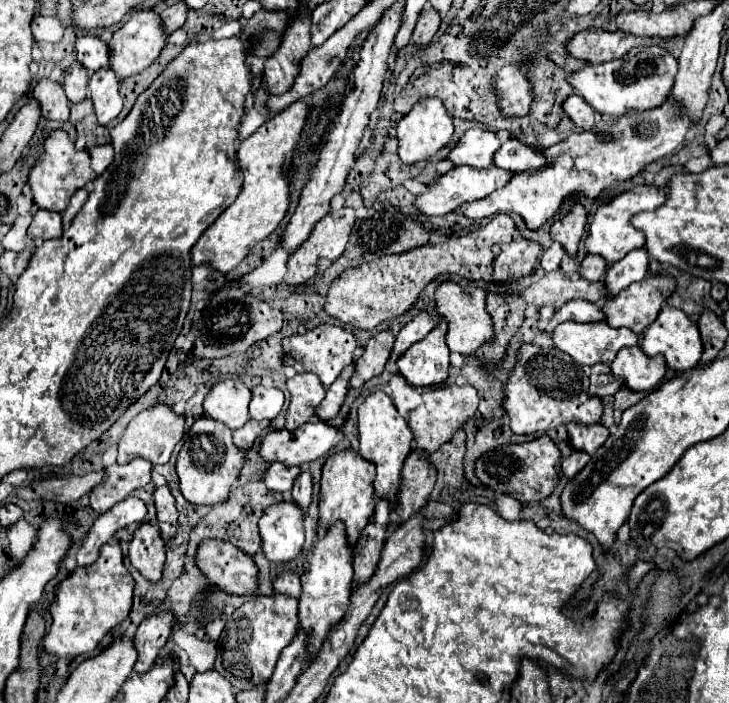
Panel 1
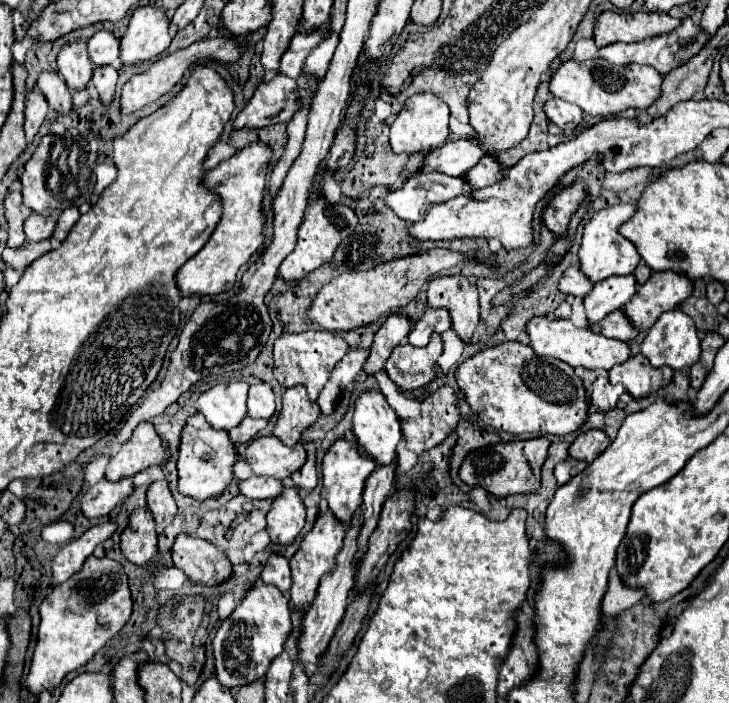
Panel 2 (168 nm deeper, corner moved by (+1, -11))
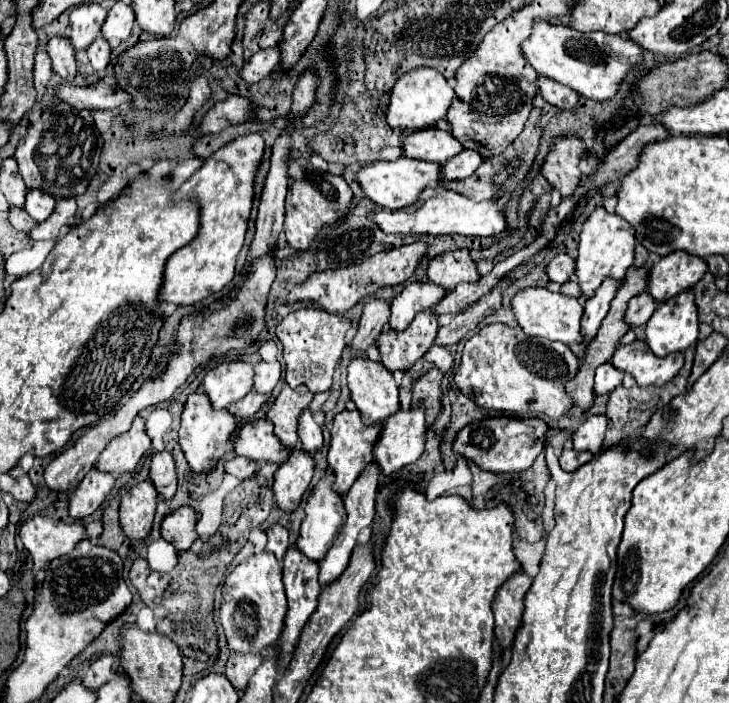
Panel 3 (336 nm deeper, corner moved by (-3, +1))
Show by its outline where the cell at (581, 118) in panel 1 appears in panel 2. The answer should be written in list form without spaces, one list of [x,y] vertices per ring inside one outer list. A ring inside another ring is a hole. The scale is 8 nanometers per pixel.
[[[551,98],[551,100],[545,102],[545,114],[547,114],[547,118],[549,118],[555,126],[559,126],[559,128],[565,130],[565,132],[567,132],[567,130],[575,130],[575,128],[579,126],[581,118],[583,118],[581,108],[577,108],[577,106],[571,104],[571,102],[555,100],[555,98]]]

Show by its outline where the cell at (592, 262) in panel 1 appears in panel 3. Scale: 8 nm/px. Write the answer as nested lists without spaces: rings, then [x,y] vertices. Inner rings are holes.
[[[559,252],[547,266],[547,276],[551,282],[565,284],[571,280],[573,274],[575,274],[575,258],[569,256],[567,252]]]

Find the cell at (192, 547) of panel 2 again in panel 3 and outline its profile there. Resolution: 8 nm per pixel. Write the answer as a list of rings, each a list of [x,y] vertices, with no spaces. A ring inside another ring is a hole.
[[[183,506],[165,516],[165,520],[161,524],[161,534],[179,552],[187,552],[187,550],[191,550],[193,542],[199,538],[195,532],[195,524],[197,524],[195,510],[189,506]]]

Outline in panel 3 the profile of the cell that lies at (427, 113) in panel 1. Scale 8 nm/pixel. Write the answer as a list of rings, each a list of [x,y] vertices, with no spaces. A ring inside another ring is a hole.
[[[417,68],[403,74],[391,90],[391,102],[387,110],[387,124],[395,130],[423,130],[435,126],[441,118],[447,116],[447,110],[455,98],[449,82],[435,68]]]

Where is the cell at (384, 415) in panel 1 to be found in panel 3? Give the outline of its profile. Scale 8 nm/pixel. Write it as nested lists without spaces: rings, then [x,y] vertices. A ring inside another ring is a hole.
[[[367,358],[351,360],[347,370],[351,400],[361,412],[363,424],[385,424],[399,410],[399,388],[395,386],[393,374],[383,364]]]

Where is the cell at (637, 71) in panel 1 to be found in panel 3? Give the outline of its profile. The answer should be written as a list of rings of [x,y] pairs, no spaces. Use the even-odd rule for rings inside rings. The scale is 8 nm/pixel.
[[[535,24],[535,32],[523,42],[523,54],[541,76],[549,76],[559,84],[573,88],[579,96],[595,102],[613,98],[629,72],[639,72],[643,66],[643,50],[621,34],[579,32],[563,24]]]

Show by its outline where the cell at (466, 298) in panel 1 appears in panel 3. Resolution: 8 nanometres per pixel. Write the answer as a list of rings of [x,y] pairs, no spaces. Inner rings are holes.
[[[455,250],[455,252],[445,252],[441,256],[435,256],[429,262],[427,276],[433,284],[451,290],[459,282],[479,282],[479,272],[477,264],[471,260],[467,250]]]

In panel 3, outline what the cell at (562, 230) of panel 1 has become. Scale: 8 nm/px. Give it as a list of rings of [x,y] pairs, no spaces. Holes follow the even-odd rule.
[[[557,138],[551,148],[541,174],[551,184],[553,190],[559,190],[561,198],[571,198],[581,182],[579,162],[587,154],[587,146],[579,138]]]

